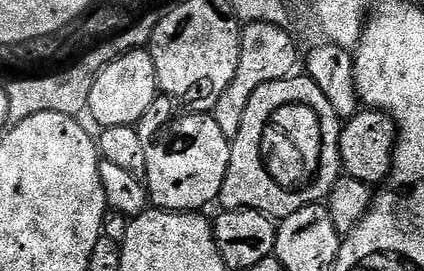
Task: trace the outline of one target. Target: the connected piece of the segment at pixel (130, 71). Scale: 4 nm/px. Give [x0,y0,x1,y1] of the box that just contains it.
[87,49,158,127]

